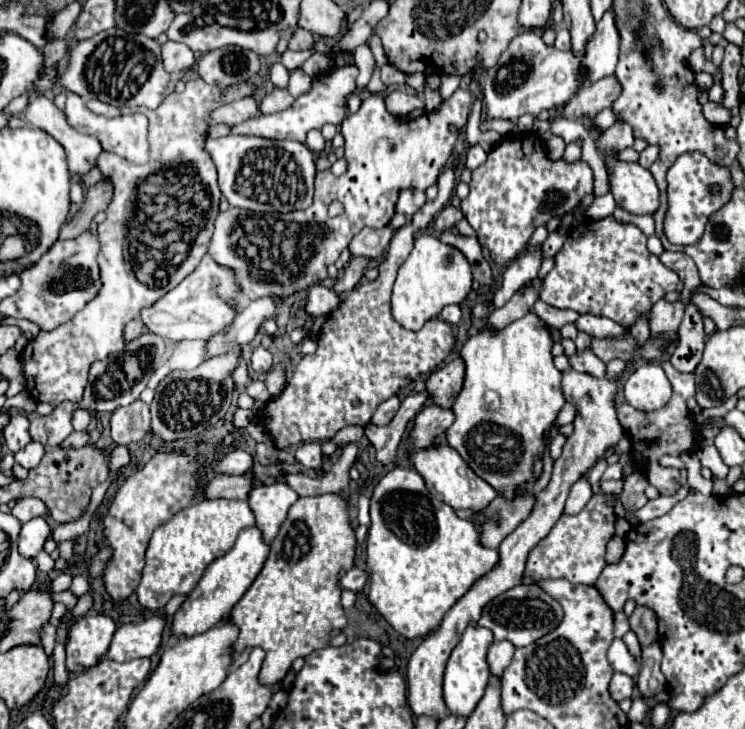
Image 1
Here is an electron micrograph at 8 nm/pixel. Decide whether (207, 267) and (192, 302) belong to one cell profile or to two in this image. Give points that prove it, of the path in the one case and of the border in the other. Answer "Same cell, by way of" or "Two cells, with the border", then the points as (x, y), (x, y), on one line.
Same cell, by way of (203, 288)

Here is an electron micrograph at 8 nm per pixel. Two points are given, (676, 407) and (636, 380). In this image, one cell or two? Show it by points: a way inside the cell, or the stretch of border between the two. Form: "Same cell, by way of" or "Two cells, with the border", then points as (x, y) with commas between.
Two cells, with the border (626, 403), (643, 411), (659, 410), (659, 407), (664, 407), (668, 403), (672, 395), (672, 387), (660, 361)

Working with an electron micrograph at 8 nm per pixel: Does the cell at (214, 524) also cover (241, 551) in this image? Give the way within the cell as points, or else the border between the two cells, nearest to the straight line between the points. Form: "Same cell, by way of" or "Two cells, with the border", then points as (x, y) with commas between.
Two cells, with the border (187, 595), (190, 595), (190, 592), (198, 585), (205, 569), (216, 558), (221, 558), (234, 546), (238, 534), (244, 528), (256, 525)

